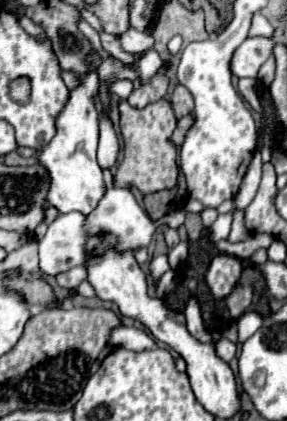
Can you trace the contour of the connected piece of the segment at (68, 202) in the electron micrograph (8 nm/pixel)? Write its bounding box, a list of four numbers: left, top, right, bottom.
[38,70,106,214]

